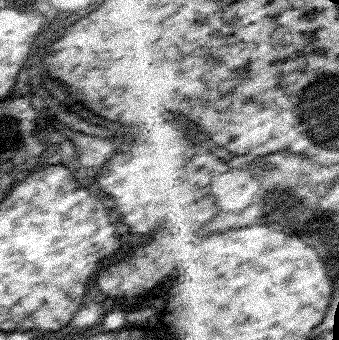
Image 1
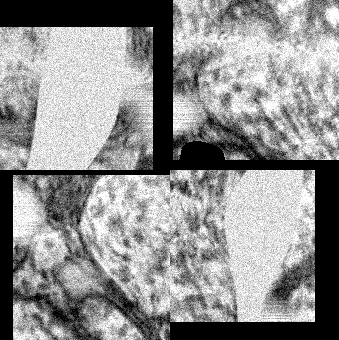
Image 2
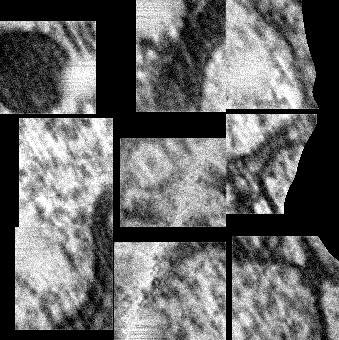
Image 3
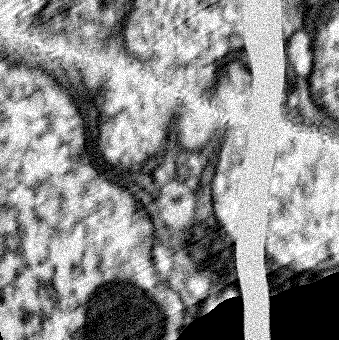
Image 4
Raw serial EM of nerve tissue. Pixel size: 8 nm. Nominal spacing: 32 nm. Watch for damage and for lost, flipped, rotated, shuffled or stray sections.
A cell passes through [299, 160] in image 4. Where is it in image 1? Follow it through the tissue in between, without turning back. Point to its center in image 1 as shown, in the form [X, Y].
[251, 295]

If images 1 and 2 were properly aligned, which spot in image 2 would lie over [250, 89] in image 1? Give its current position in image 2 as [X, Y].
[204, 208]

